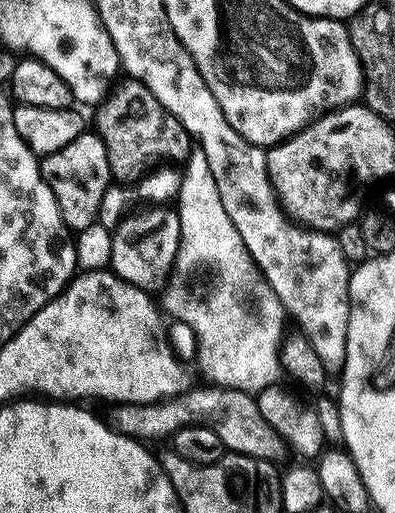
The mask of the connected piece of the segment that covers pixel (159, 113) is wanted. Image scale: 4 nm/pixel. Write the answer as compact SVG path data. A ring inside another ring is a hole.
M127 79L125 85L121 88L120 94L114 104L105 103L96 118L96 135L104 142L104 150L108 154L108 166L110 167L111 177L115 181L123 180L130 184L141 181L143 177L151 171L150 160L160 160L156 162L179 162L185 161L192 151L192 138L184 130L184 126L168 109L160 106L147 87L143 86L138 80Z

